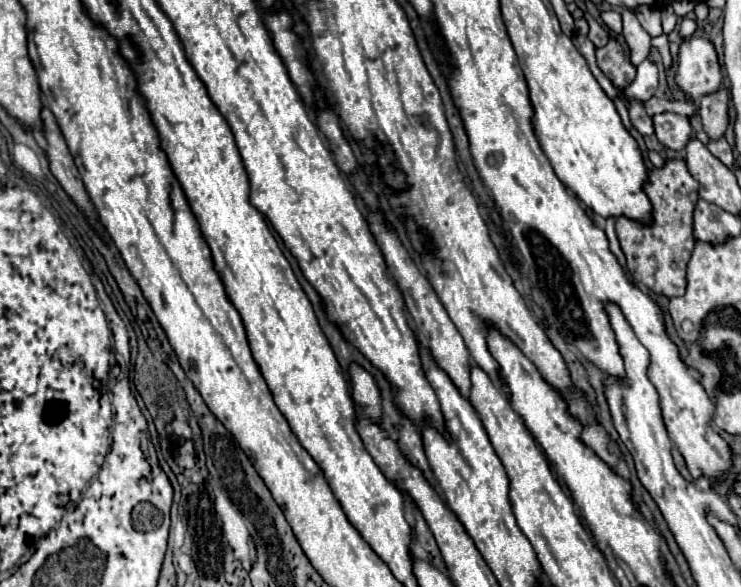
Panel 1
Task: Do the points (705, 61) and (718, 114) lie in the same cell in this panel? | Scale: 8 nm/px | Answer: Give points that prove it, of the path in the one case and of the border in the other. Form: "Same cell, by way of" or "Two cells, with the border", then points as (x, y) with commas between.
Two cells, with the border (698, 103), (703, 96), (718, 90), (723, 82)

